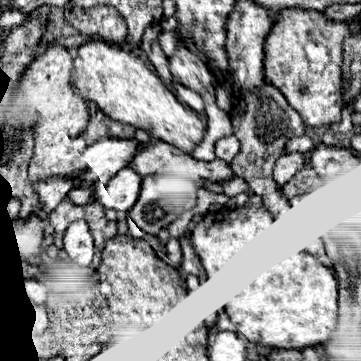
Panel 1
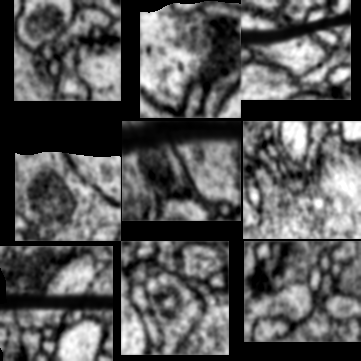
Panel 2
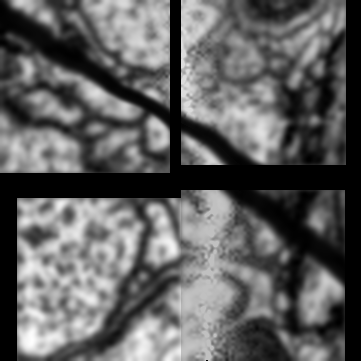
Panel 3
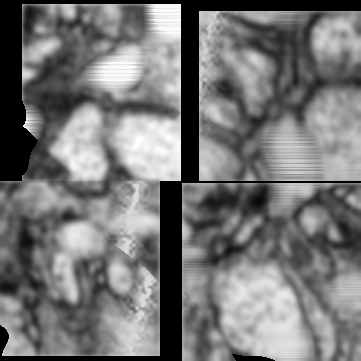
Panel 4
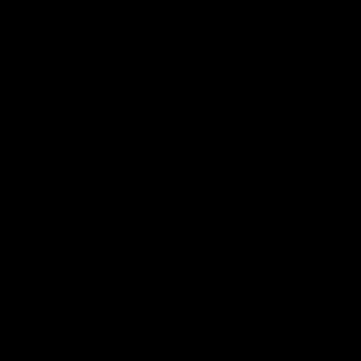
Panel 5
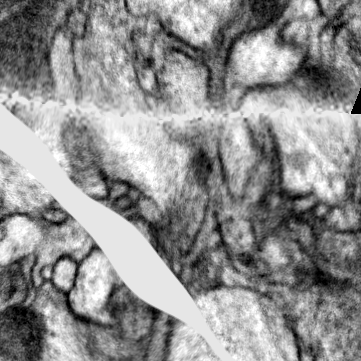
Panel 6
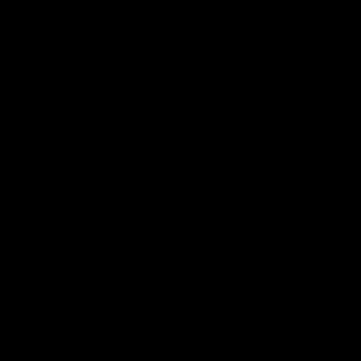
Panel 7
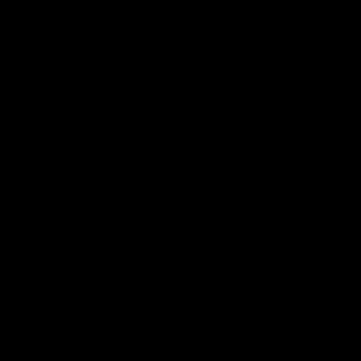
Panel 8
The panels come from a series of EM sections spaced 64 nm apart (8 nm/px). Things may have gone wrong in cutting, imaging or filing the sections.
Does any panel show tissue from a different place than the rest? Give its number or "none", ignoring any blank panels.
3

